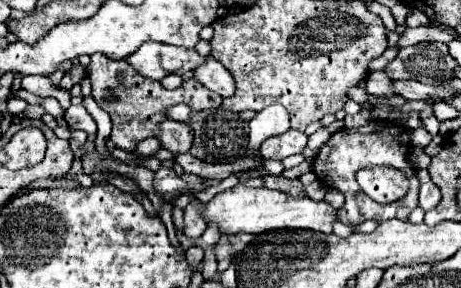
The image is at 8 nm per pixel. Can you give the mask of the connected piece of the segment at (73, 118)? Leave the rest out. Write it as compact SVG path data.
M83 104L79 106L71 106L67 112L65 112L65 120L69 124L71 130L83 130L87 134L95 134L97 132L97 124L95 120L89 116L89 112L85 110Z

